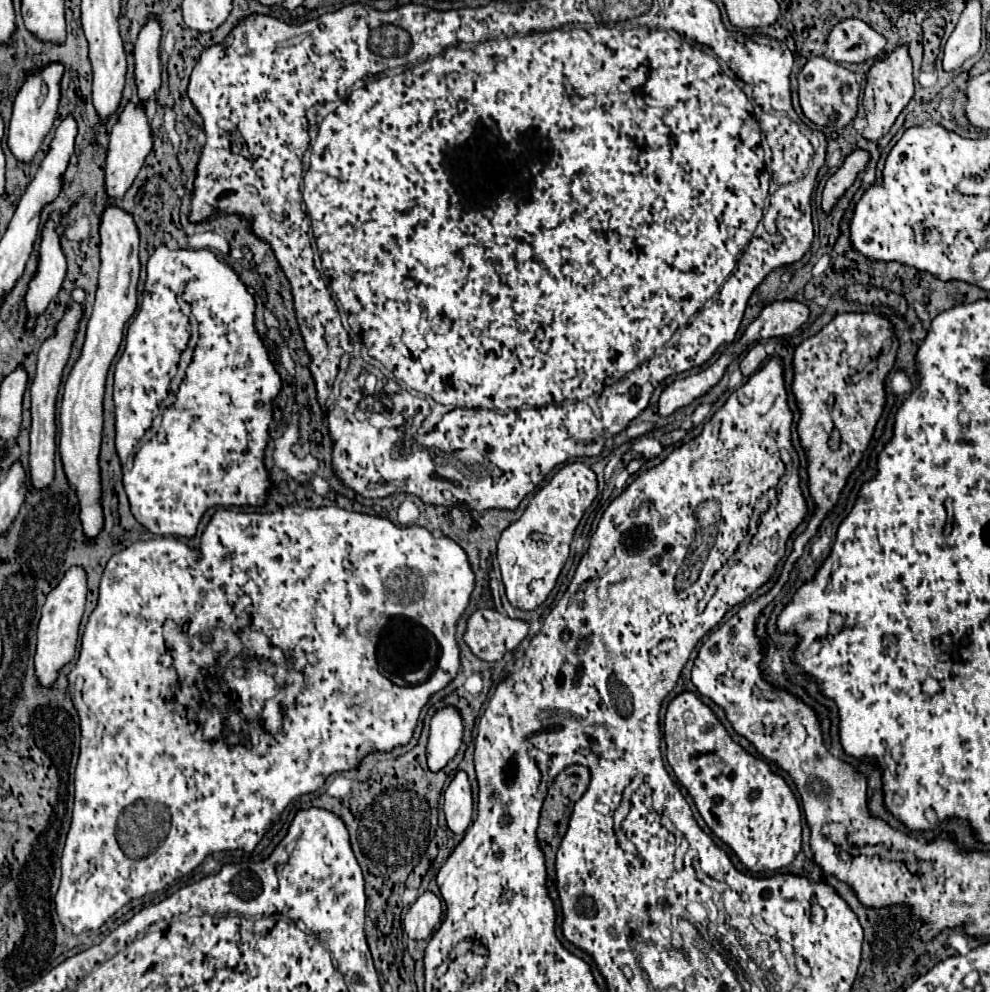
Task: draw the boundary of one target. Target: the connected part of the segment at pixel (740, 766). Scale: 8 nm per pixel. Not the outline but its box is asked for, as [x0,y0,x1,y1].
[665,691,801,873]

